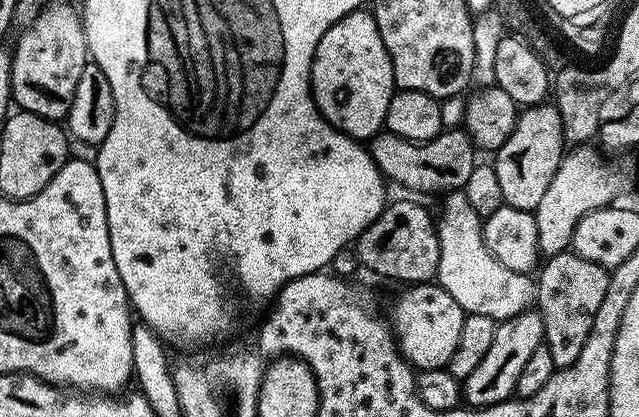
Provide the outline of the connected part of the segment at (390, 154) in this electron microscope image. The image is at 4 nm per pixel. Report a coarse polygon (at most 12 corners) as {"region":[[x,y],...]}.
{"region":[[462,129],[426,143],[379,133],[374,164],[391,184],[449,193],[474,175]]}

